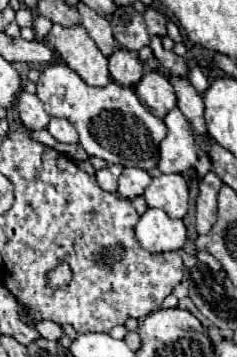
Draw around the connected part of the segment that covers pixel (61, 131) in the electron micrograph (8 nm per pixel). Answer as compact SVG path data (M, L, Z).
M50 118L48 132L50 132L58 142L64 142L64 144L78 142L78 132L76 132L76 128L74 128L68 120L62 120L62 118Z

